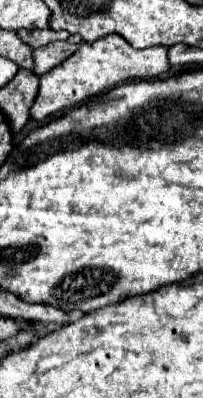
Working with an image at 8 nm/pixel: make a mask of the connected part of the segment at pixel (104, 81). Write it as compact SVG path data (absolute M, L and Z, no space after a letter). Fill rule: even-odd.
M105 36L91 44L83 42L71 58L49 70L47 74L39 76L39 94L31 106L31 118L43 120L61 110L73 108L75 104L109 92L111 88L127 82L127 80L147 80L155 78L169 70L167 62L167 46L155 46L145 50L135 50L125 38L121 36Z

